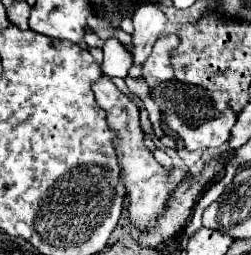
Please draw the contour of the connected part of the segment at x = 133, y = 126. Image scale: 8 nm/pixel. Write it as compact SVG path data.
M100 76L94 84L92 84L92 92L96 94L96 102L108 112L108 124L112 126L112 130L116 132L116 152L118 152L118 160L122 166L122 182L128 190L128 202L130 202L130 222L136 228L148 228L154 224L154 218L160 214L160 210L164 210L166 202L168 202L168 194L172 194L172 190L176 190L176 182L180 178L186 178L188 172L174 168L172 172L166 172L152 156L152 152L148 152L142 144L144 132L140 128L140 118L138 118L138 108L136 104L122 94L114 82L108 76Z

